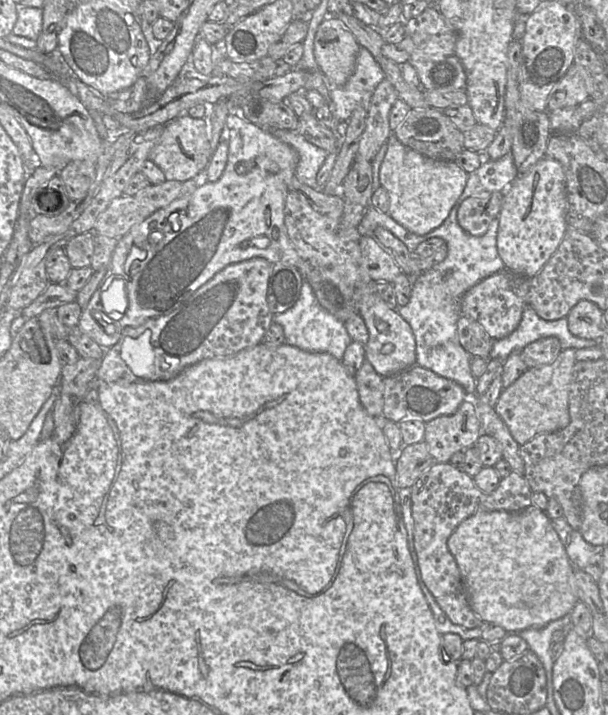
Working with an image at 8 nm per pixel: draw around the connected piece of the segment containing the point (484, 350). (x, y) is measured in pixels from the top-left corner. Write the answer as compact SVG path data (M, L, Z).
M461 314L457 322L457 333L462 347L472 356L490 360L494 339L482 325Z

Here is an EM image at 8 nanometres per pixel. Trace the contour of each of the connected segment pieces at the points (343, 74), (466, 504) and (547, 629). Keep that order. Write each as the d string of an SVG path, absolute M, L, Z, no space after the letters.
M328 16L314 39L314 57L330 87L343 86L353 74L360 49L352 32L336 16Z
M449 462L433 463L411 486L413 527L407 535L415 571L454 624L472 629L483 621L470 604L460 570L448 549L448 538L462 521L477 511L518 512L531 506L532 493L526 479L516 471L502 478L492 493L483 493L475 485L473 477Z
M566 615L561 619L552 621L546 626L541 628L526 628L518 632L508 632L508 633L517 633L521 638L523 638L527 642L529 650L535 653L539 660L541 661L541 663L543 664L543 667L546 671L547 681L552 681L552 669L554 664L553 651L551 650L552 635L555 631L562 631L567 633L571 628L573 628L572 622L570 620L569 615Z

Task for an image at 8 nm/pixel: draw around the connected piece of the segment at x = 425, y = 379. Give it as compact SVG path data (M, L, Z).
M417 364L384 377L383 388L382 416L397 423L407 418L416 418L427 423L439 416L452 415L466 398L461 385Z

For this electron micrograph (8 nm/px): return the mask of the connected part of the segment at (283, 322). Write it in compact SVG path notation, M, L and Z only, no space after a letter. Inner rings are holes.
M304 280L296 303L285 312L274 314L273 322L283 327L285 343L308 352L328 353L340 360L351 343L344 322L324 309L318 302L311 285Z

